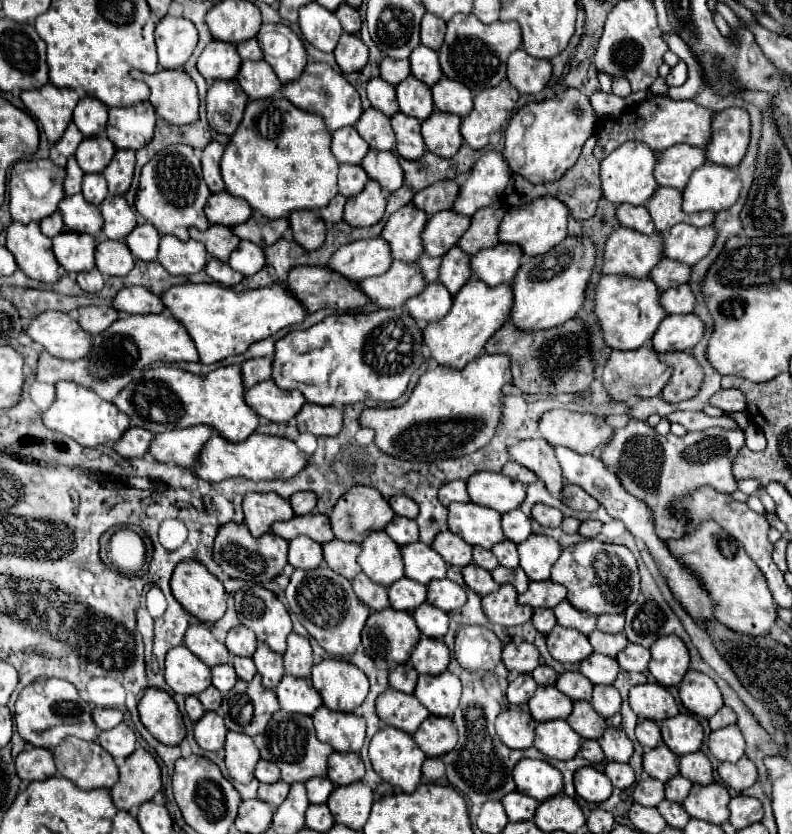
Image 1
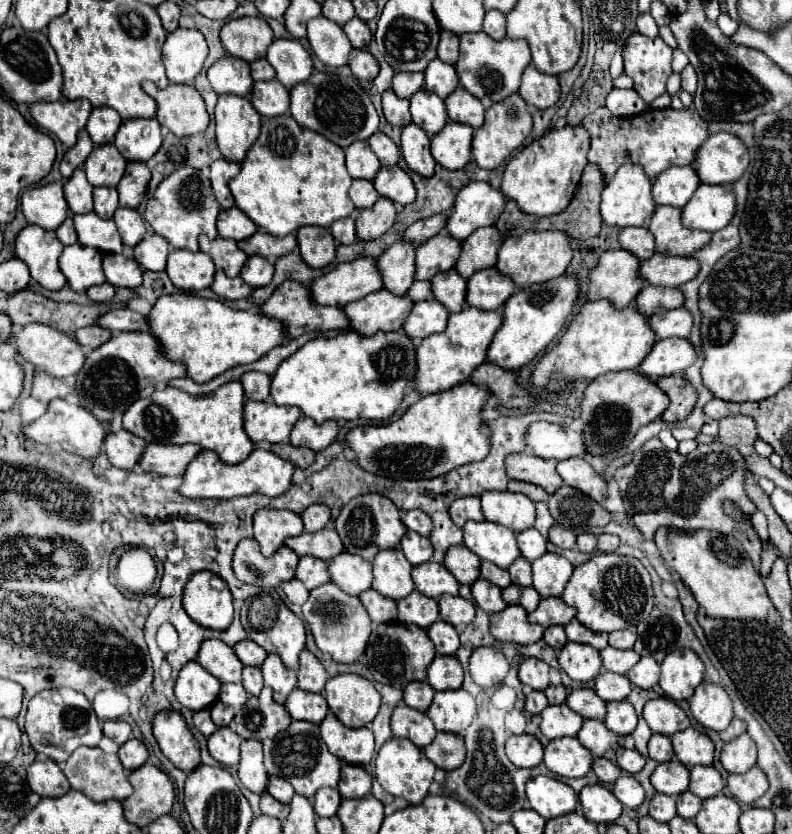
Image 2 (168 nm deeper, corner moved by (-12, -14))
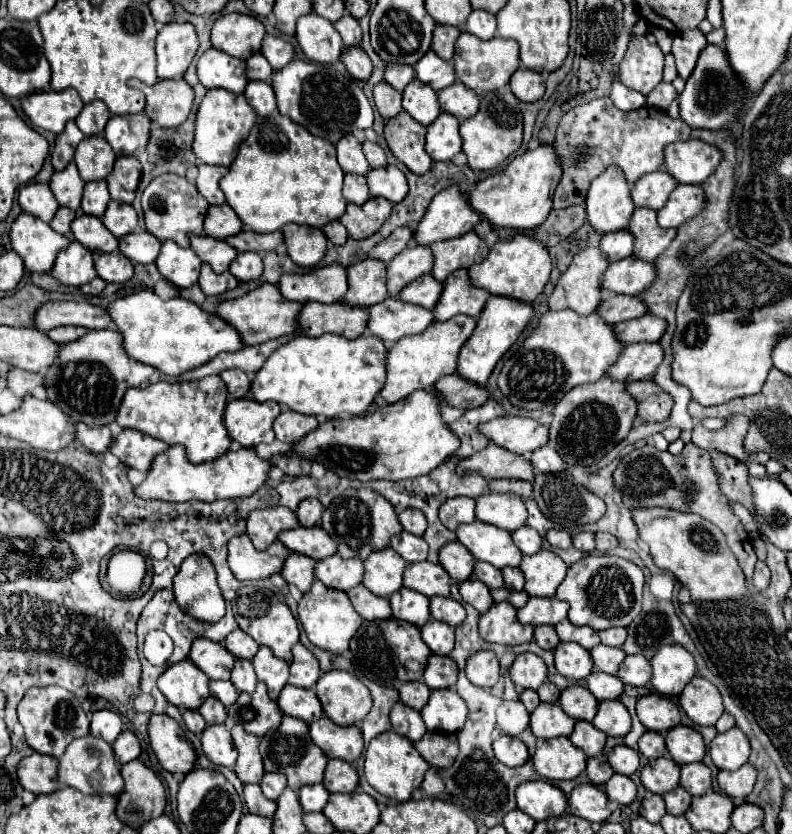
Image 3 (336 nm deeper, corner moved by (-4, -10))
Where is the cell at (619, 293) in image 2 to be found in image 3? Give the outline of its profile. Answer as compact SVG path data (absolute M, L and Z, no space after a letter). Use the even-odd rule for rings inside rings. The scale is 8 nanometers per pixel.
M598 247L580 251L570 267L556 281L552 295L548 297L550 311L572 309L578 315L590 315L596 311L602 299L600 279L608 267L608 259Z

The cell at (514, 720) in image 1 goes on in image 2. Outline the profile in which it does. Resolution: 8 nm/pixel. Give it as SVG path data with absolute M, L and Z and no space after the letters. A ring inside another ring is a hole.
M510 735L506 755L516 767L536 767L542 763L542 743L534 735Z

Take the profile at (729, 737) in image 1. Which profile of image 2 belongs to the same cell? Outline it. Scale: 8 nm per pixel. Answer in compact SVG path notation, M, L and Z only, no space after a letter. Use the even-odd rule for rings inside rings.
M748 733L724 743L720 761L728 773L746 773L756 765L756 743Z

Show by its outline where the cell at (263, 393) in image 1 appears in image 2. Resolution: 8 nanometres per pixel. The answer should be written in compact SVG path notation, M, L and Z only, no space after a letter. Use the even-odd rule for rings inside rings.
M246 401L244 405L244 429L254 443L258 441L288 443L290 431L300 417L302 417L302 411L298 411L298 407L280 407L272 401Z

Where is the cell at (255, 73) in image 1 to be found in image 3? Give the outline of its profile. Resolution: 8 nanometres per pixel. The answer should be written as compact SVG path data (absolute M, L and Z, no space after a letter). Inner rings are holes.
M250 81L244 91L244 97L260 117L270 117L276 113L276 95L274 95L270 83Z

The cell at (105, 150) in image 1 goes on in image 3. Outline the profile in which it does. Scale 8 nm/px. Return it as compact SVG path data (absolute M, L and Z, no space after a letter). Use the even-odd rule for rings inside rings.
M92 135L80 143L80 177L84 181L100 181L110 175L116 155L104 137Z

